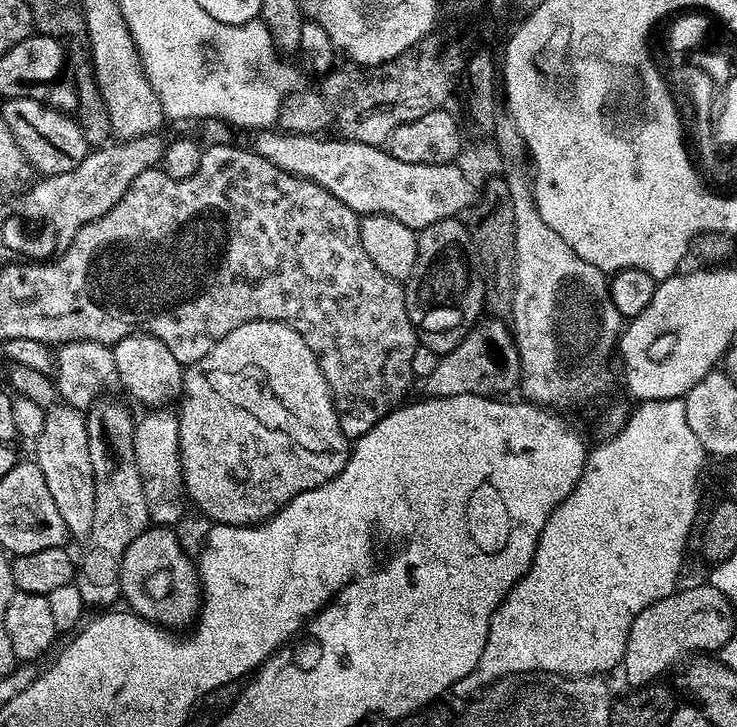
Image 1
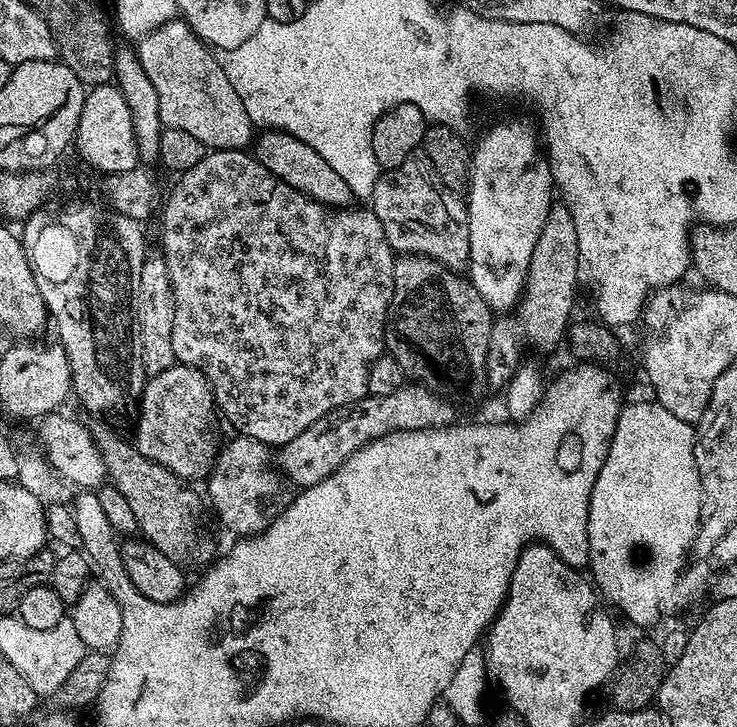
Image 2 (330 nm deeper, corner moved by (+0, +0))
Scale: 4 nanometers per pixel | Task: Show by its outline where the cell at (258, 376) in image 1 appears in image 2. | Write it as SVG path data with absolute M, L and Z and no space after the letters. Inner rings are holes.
M175 363L172 367L162 370L162 374L147 377L144 393L138 401L140 421L136 424L134 437L136 448L155 464L160 464L166 471L173 472L181 482L203 481L212 471L218 455L218 443L216 444L215 438L208 433L212 428L212 412L214 413L214 399L208 379L190 366Z

